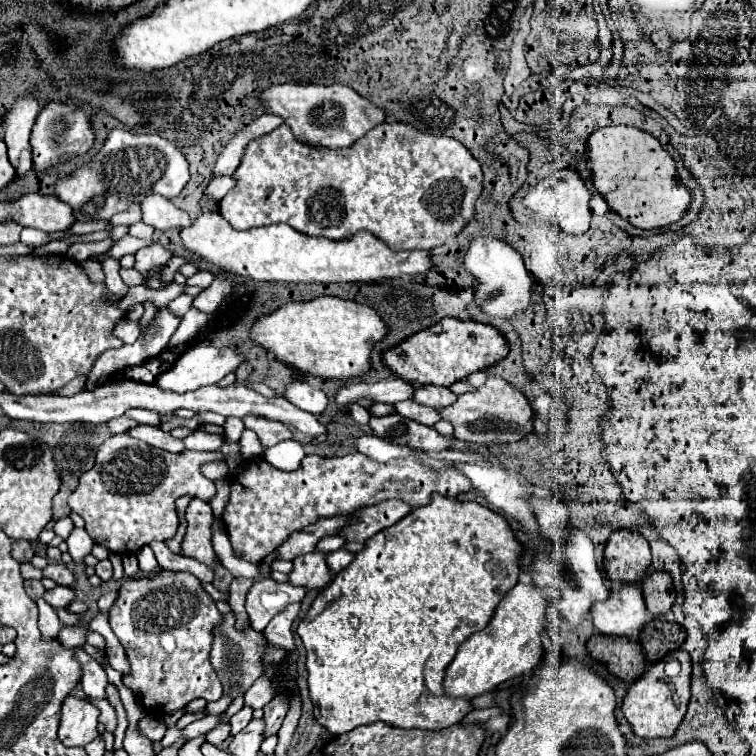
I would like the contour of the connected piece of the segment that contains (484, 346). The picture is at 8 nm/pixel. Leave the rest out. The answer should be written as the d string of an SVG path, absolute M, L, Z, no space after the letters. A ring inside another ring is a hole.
M442 319L438 325L432 325L430 329L424 329L422 333L416 333L414 337L402 341L396 353L382 351L380 357L382 363L396 377L410 381L416 387L422 385L450 387L452 383L462 381L470 373L496 365L500 359L506 357L506 353L508 353L508 345L494 327L474 321L462 321L462 319ZM400 351L406 353L404 361L396 357Z

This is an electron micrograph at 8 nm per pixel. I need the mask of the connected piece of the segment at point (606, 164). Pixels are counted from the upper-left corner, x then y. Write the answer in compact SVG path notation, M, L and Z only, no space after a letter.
M628 125L602 127L586 139L586 159L596 191L606 199L614 213L634 227L666 227L678 221L686 211L690 195L676 179L674 159L650 133Z

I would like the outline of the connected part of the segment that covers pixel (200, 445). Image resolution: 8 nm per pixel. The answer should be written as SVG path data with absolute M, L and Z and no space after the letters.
M192 431L184 439L184 445L190 451L218 451L222 445L222 437L212 435L212 433L204 433L204 431Z

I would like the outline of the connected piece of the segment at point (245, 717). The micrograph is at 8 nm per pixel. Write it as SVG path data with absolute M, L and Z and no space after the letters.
M242 707L236 715L232 715L228 719L228 723L230 723L230 735L236 735L238 731L242 731L250 723L250 719L252 719L252 709L250 707Z

